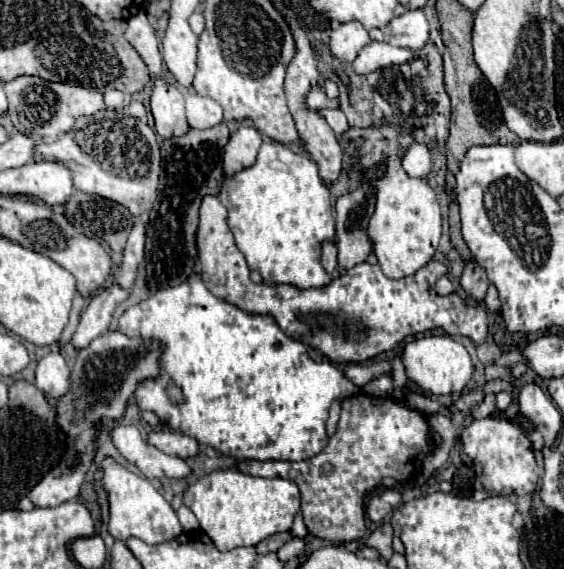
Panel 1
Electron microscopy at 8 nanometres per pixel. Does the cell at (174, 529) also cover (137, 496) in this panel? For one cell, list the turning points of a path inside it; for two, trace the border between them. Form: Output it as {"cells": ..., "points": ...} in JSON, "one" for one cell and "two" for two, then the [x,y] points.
{"cells":"one","points":[[165,511]]}

